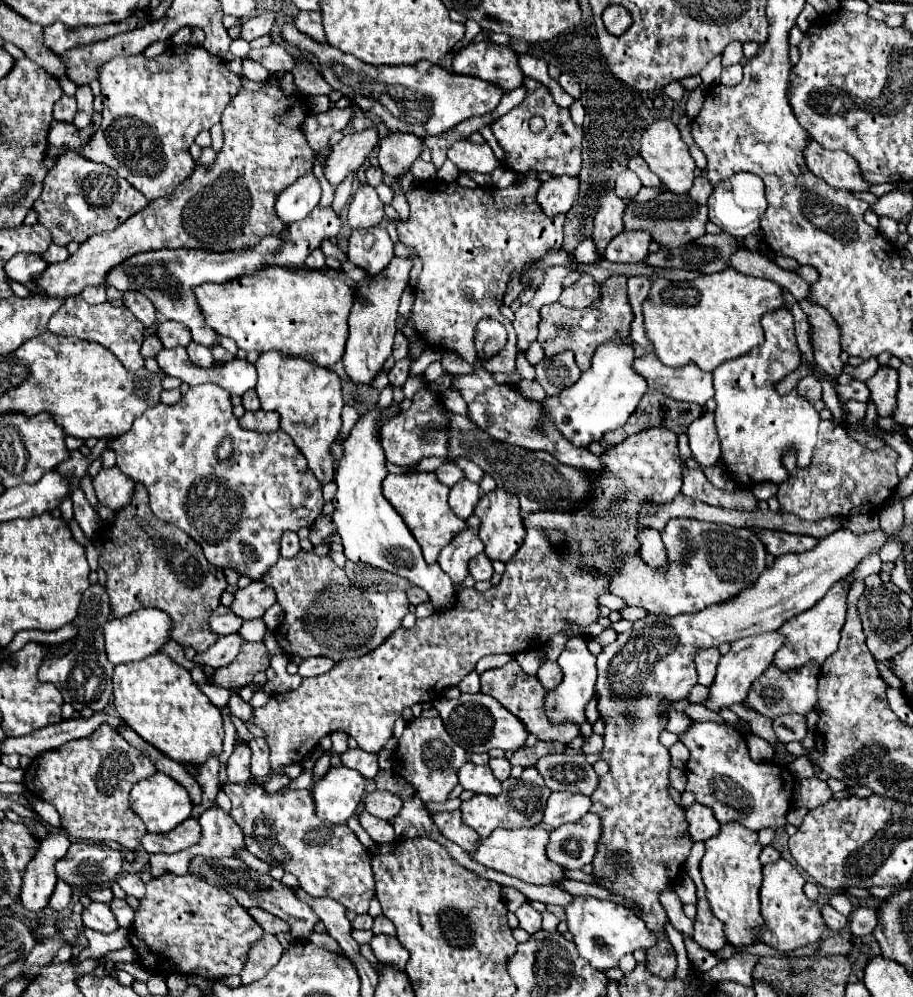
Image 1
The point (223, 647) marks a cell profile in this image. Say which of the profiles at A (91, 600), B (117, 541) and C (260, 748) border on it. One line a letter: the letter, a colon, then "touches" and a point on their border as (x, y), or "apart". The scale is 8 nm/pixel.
A: apart
B: touches (207, 648)
C: apart

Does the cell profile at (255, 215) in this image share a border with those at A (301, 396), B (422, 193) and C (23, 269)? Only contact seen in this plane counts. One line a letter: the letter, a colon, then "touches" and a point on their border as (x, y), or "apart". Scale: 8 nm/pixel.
A: apart
B: apart
C: touches (37, 282)

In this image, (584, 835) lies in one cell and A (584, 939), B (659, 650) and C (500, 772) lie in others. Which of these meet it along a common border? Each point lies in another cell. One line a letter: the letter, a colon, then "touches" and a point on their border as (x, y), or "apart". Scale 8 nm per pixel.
A: apart
B: touches (600, 833)
C: apart

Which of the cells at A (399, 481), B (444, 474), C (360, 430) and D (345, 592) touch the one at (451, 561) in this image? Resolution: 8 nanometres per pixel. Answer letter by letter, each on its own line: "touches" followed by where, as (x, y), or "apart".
A: touches (451, 540)
B: apart
C: touches (446, 574)
D: apart

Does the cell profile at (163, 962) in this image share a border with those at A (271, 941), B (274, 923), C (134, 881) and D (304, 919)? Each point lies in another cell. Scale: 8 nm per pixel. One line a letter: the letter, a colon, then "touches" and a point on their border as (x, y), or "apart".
A: touches (247, 954)
B: touches (254, 920)
C: touches (144, 893)
D: touches (218, 888)

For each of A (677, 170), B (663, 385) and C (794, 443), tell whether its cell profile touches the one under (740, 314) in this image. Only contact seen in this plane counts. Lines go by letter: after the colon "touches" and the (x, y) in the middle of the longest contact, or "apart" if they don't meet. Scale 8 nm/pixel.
A: apart
B: touches (682, 365)
C: touches (754, 347)

